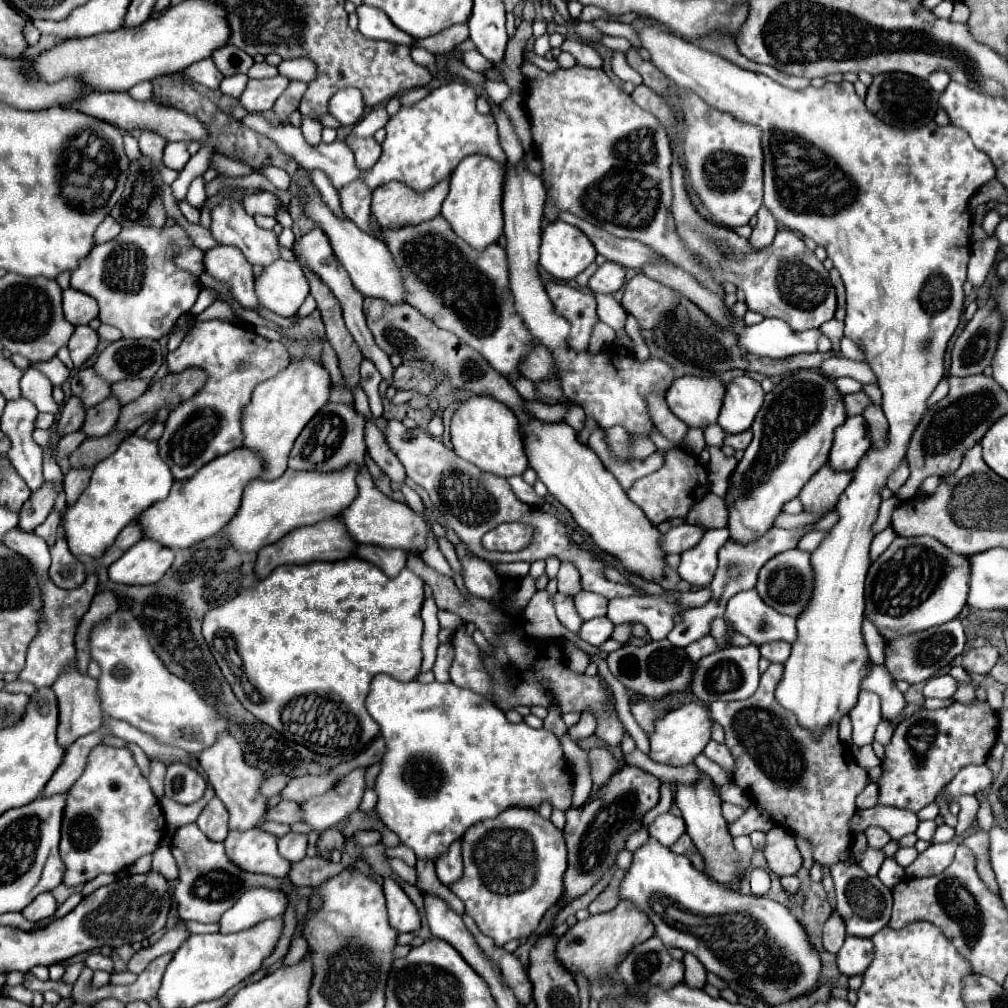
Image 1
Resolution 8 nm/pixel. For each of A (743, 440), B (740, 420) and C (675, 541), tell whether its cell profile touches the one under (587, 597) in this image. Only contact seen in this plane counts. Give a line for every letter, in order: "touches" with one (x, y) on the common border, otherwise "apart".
A: apart
B: apart
C: apart

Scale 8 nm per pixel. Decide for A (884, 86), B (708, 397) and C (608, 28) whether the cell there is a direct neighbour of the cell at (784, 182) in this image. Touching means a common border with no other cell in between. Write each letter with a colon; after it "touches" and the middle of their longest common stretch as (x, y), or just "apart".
A: touches (893, 125)
B: apart
C: touches (635, 33)

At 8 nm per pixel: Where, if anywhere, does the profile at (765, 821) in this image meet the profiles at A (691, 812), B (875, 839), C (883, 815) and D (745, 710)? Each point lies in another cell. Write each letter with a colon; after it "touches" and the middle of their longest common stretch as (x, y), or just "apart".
A: touches (729, 831)
B: apart
C: apart
D: touches (766, 810)

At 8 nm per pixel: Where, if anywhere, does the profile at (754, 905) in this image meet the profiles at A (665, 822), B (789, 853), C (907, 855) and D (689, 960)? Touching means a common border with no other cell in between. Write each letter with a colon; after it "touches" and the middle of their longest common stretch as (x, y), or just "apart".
A: touches (658, 841)
B: apart
C: apart
D: touches (698, 959)

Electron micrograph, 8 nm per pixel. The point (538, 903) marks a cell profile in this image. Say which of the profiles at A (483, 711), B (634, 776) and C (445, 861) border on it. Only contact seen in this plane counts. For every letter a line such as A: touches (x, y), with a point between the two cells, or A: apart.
A: touches (497, 815)
B: touches (567, 866)
C: touches (462, 864)

